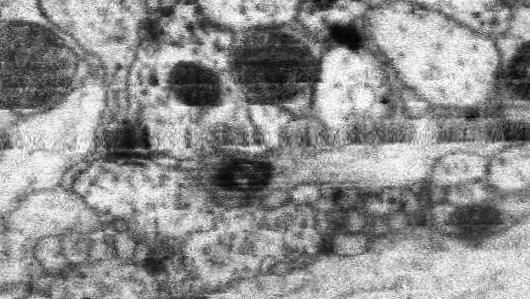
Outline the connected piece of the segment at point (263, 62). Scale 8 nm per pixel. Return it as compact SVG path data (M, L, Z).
M294 24L270 25L265 27L248 27L248 29L234 32L232 49L230 49L230 63L232 75L240 89L252 102L273 102L274 104L292 112L298 119L307 119L312 112L315 85L322 54L326 51L331 39L313 36L302 27Z

